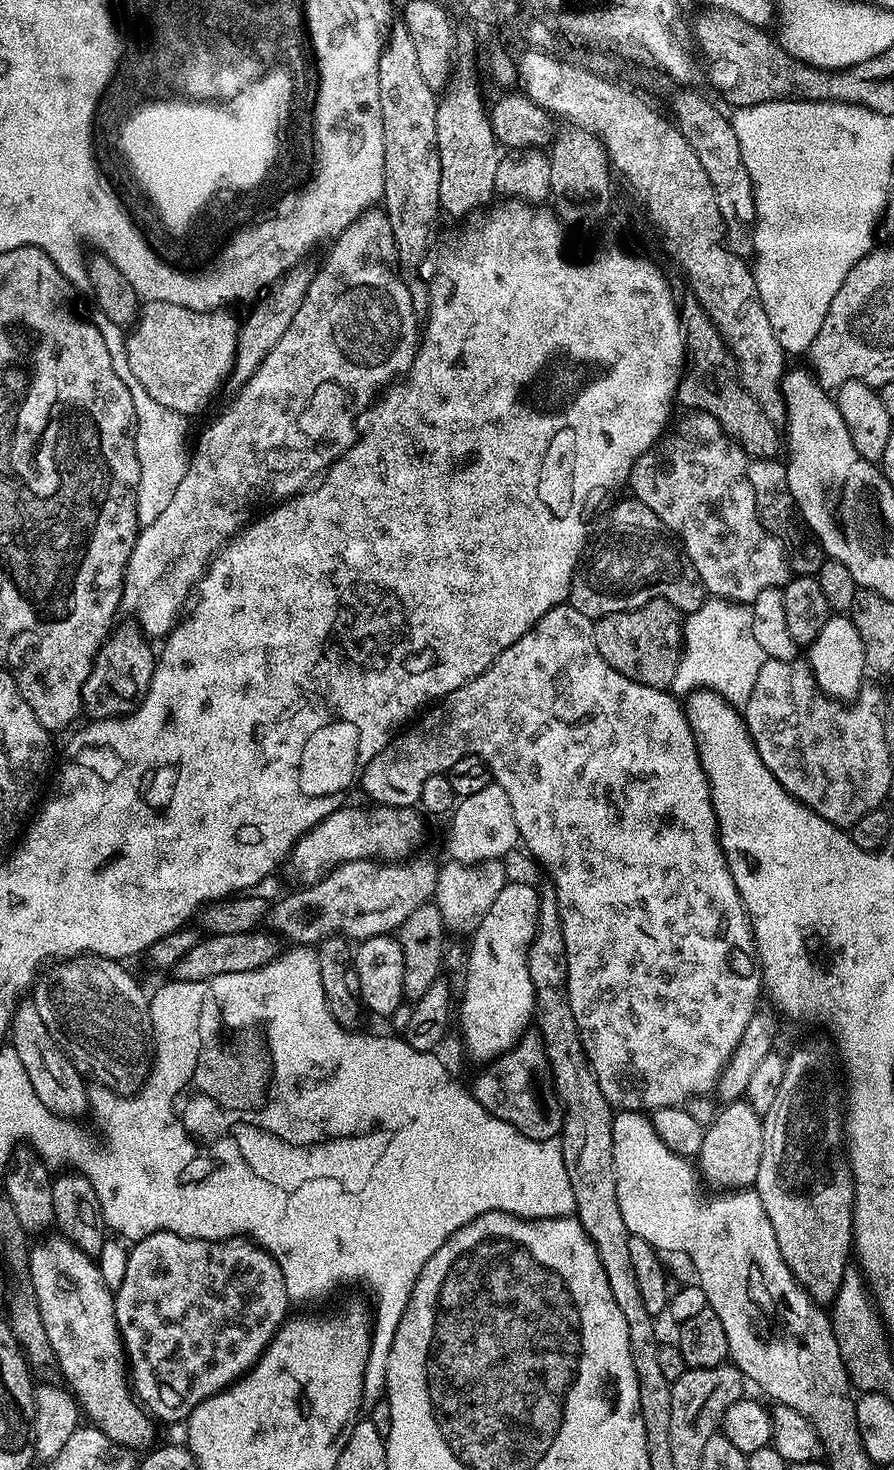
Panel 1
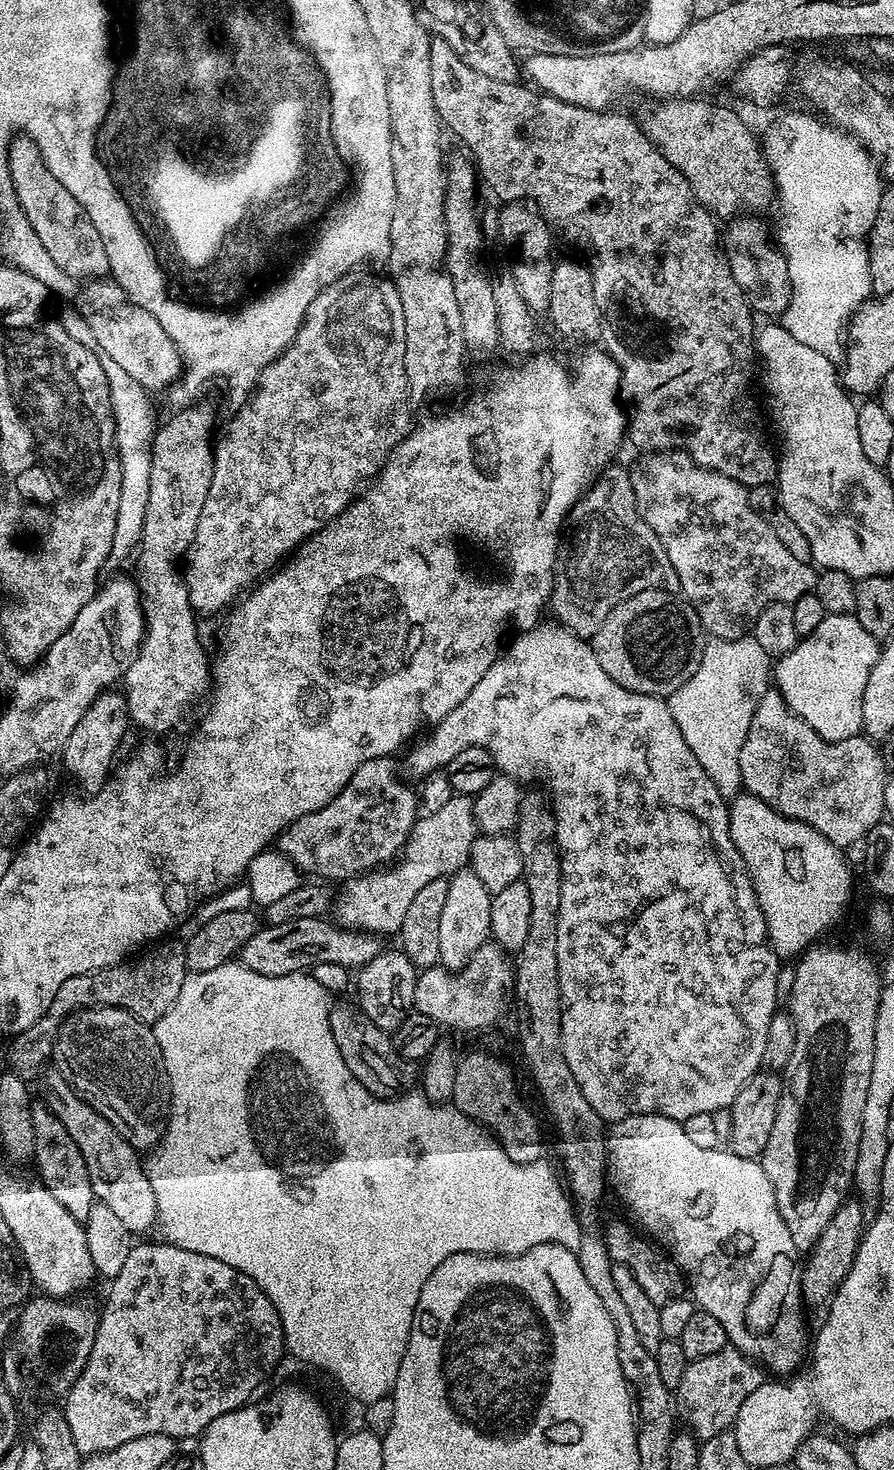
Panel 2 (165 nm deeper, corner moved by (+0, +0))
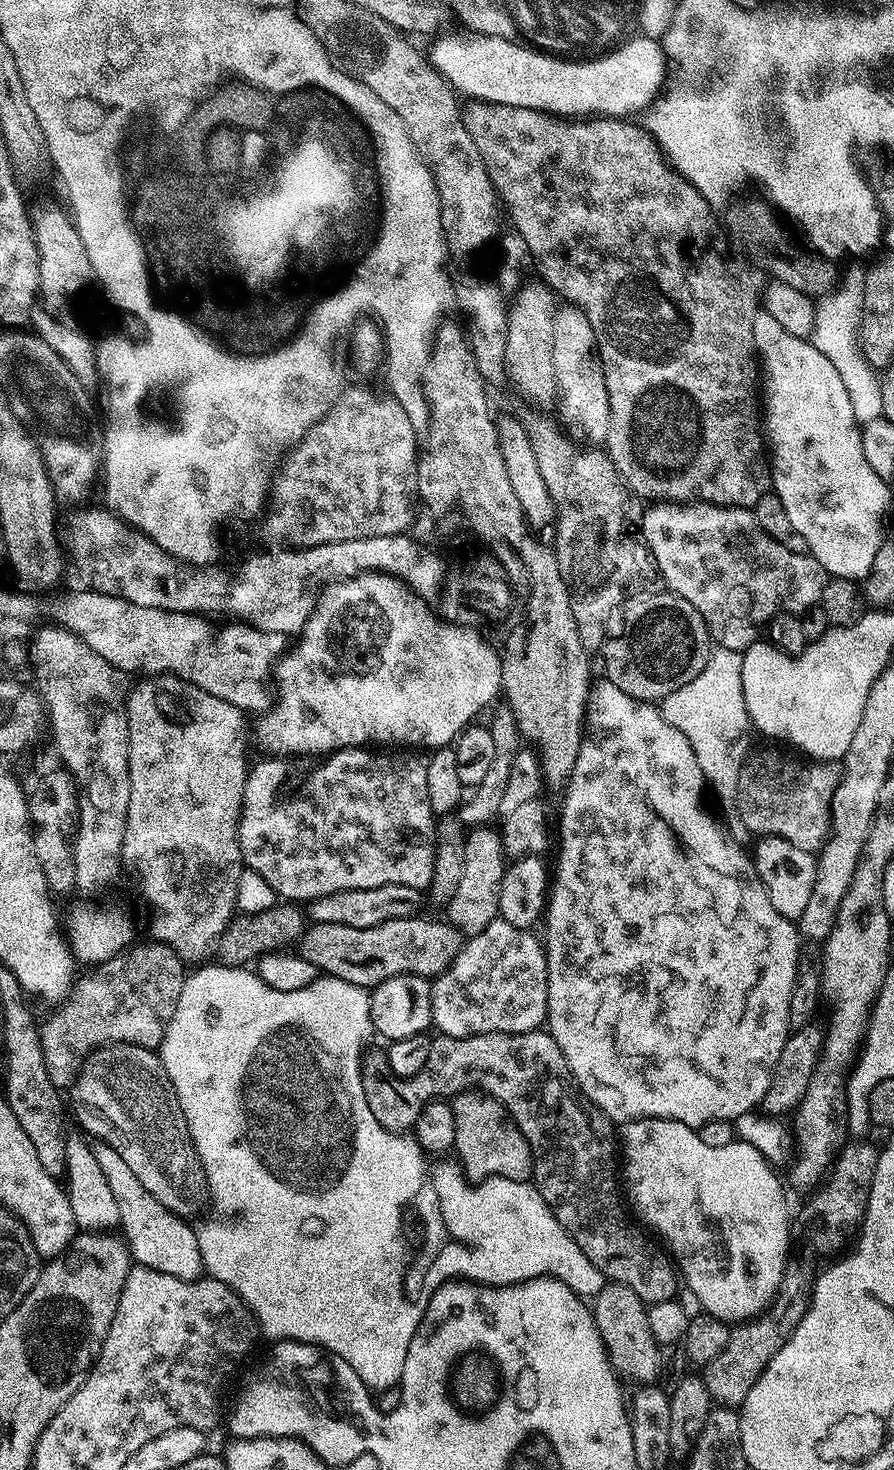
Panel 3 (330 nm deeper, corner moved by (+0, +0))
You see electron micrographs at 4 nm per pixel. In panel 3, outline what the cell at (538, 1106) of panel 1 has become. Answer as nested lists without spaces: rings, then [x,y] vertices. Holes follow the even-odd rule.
[[[469,1090],[453,1096],[450,1103],[454,1114],[454,1152],[460,1155],[458,1167],[469,1181],[489,1180],[492,1176],[531,1181],[530,1146],[502,1102],[484,1092]]]

